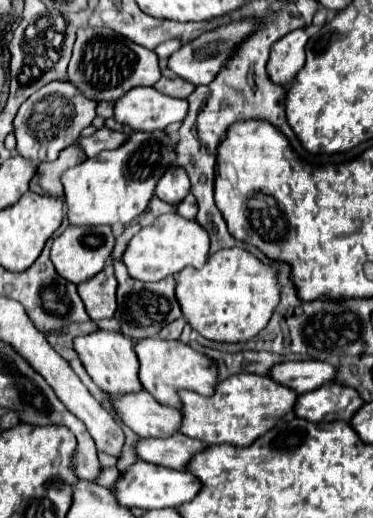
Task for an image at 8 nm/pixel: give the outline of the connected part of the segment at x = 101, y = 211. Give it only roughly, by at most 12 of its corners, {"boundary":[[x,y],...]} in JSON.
{"boundary":[[133,131],[63,173],[71,225],[129,225],[177,161]]}

